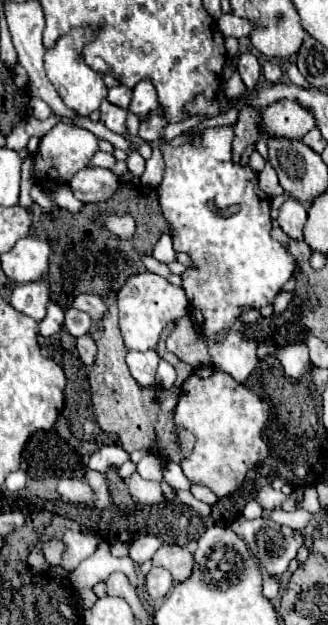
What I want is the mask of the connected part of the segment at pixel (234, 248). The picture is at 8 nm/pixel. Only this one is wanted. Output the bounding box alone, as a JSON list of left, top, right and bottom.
[158,127,294,383]

